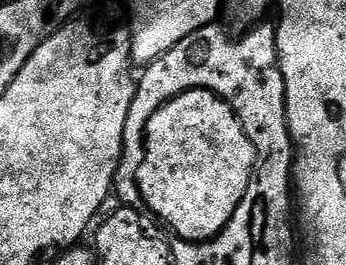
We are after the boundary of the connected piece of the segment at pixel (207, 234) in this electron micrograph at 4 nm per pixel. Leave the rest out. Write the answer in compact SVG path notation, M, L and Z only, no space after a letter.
M205 89L184 92L172 99L171 102L165 103L160 110L152 116L151 122L148 123L147 134L145 135L145 154L143 165L137 172L137 187L142 203L147 204L148 208L159 218L161 218L175 233L178 239L189 240L193 243L201 243L204 240L212 240L218 233L225 228L227 222L234 216L239 202L245 197L246 188L250 182L250 175L253 173L255 162L255 150L251 145L250 139L247 138L246 132L239 123L237 116L225 100Z

